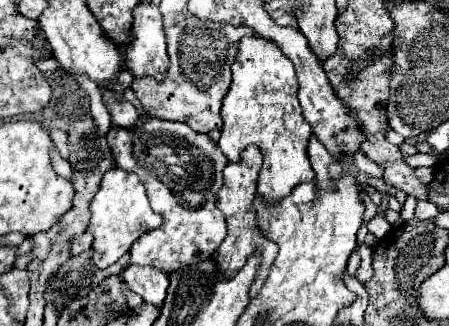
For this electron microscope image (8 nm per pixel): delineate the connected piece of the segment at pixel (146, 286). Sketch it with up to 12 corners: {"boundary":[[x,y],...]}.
{"boundary":[[128,264],[122,272],[132,292],[162,306],[168,276]]}

